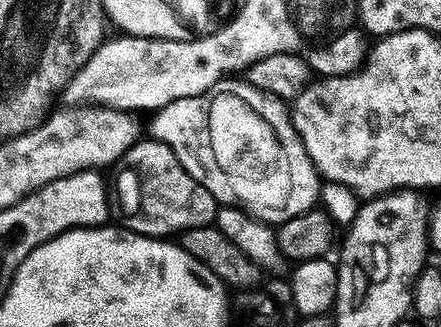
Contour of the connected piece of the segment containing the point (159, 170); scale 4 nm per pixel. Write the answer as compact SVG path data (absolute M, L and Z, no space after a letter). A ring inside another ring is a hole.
M138 139L136 144L131 145L125 151L123 164L126 164L137 175L137 181L126 186L121 200L131 211L141 211L149 219L135 221L134 224L131 224L132 231L140 232L143 236L160 237L162 234L169 234L165 232L180 234L189 228L198 228L216 221L219 205L215 197L203 185L195 182L195 178L191 178L191 174L187 174L187 170L179 162L179 158L175 158L175 154L161 140Z

